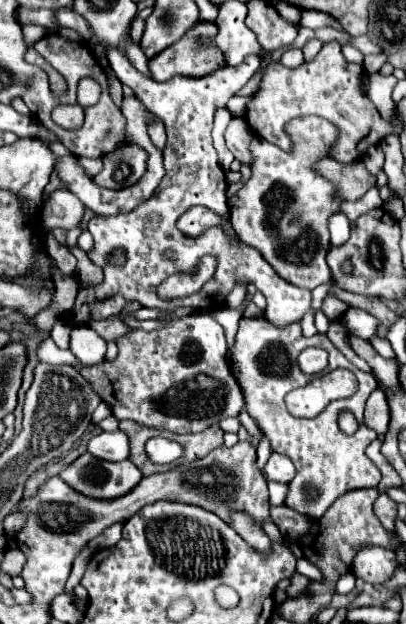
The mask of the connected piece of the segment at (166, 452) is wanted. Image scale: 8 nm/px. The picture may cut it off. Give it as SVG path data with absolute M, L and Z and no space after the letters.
M160 436L147 441L145 452L153 463L160 465L173 464L184 455L184 449L180 443Z

